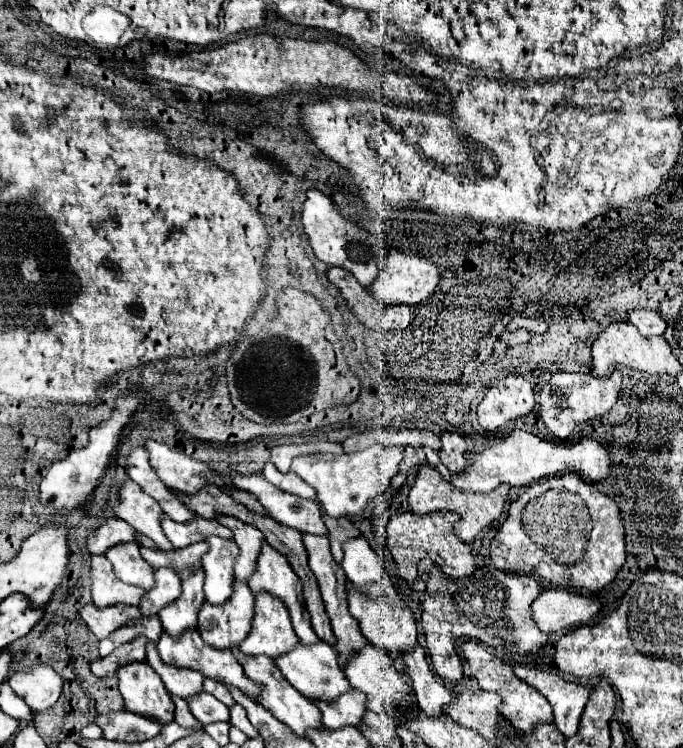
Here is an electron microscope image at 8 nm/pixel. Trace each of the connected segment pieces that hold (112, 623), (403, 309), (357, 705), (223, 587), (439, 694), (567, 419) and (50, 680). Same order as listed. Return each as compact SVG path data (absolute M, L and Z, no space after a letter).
M84 604L80 610L82 620L88 624L92 634L102 640L128 620L140 618L140 610L136 606L108 606L106 610L96 608L94 604Z
M328 268L328 280L338 288L338 292L348 302L348 308L366 328L374 332L404 330L414 318L414 308L410 306L386 306L370 296L368 288L360 286L356 278L342 268Z
M350 688L350 694L342 694L334 702L314 702L322 712L322 724L330 730L342 726L358 726L366 712L366 694Z
M206 538L208 552L202 556L202 568L206 572L204 592L210 604L222 604L232 594L234 580L234 560L238 556L238 546L234 540L226 538Z
M414 644L414 650L406 650L406 654L402 654L402 662L406 666L406 674L412 676L414 694L420 708L428 716L440 716L442 706L454 700L454 694L438 682L438 676L428 664L426 650L420 644Z
M616 370L610 374L610 378L594 378L590 374L570 374L570 372L560 372L550 378L550 382L542 388L540 392L540 416L546 424L546 428L558 436L558 438L568 438L570 432L596 416L606 414L618 400L618 392L622 388L622 374Z
M34 664L28 670L14 672L14 678L10 678L16 694L24 696L34 712L54 706L62 694L64 682L66 680L50 664Z

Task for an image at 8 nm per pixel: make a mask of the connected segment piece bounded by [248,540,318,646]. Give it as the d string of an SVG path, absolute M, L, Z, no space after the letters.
M266 540L262 542L262 550L260 550L260 556L258 556L258 562L256 562L256 570L254 570L254 574L250 576L248 586L250 586L250 590L252 590L254 594L258 594L260 590L268 590L270 594L282 598L282 602L284 602L284 604L288 606L288 610L290 610L292 624L294 624L294 630L296 630L296 634L298 634L298 638L300 638L300 644L308 646L308 644L318 642L318 636L316 636L316 632L312 630L312 624L310 624L310 614L308 614L308 610L304 608L304 602L302 602L302 582L300 582L300 578L298 578L296 572L292 570L288 558L282 556L280 552L276 552Z

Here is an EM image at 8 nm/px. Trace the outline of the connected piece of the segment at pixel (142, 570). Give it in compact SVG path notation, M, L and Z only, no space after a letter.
M122 542L106 550L106 558L112 562L116 576L132 586L150 590L154 586L154 568L140 556L136 542Z

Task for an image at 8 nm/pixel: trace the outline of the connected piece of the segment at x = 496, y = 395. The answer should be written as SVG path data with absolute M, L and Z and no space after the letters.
M522 376L498 380L478 404L478 422L484 430L494 432L502 424L522 418L534 408L534 388Z

